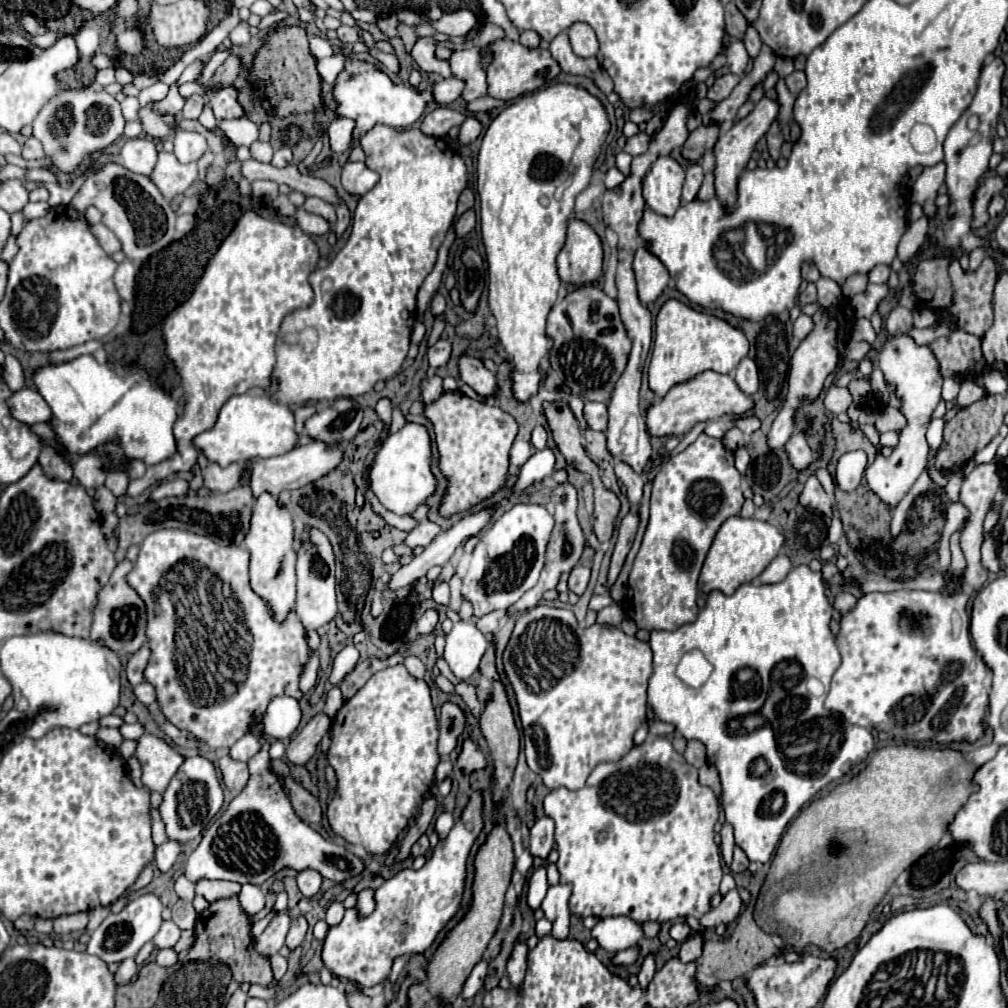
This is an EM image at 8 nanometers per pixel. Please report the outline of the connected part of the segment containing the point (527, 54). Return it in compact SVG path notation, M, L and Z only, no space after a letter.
M500 38L500 40L494 40L488 46L484 46L480 50L480 56L486 56L486 54L492 56L492 62L486 68L488 96L492 96L496 100L506 100L506 102L516 100L518 96L522 96L526 92L538 90L540 86L544 86L546 82L554 80L560 74L560 66L548 50L526 48L520 42L514 42L508 38Z

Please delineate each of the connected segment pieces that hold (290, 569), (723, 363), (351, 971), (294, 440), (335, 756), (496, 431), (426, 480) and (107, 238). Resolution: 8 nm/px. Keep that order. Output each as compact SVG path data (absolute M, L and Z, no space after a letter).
M272 494L258 496L252 512L250 532L246 536L246 546L250 548L250 588L266 600L274 620L282 622L290 612L294 612L296 602L296 552L294 552L294 522L288 508L278 506Z
M668 300L656 318L652 358L648 366L648 386L658 398L664 398L672 386L682 384L706 370L730 374L746 354L748 340L738 328L732 328L728 322L704 312L696 312L678 300Z
M474 790L448 836L438 840L420 870L402 868L374 890L376 908L370 916L360 916L358 908L348 908L342 922L328 930L322 944L322 962L334 976L356 982L362 988L372 988L390 976L398 956L408 960L424 954L434 944L436 936L460 910L470 848L484 828L482 806L482 792Z
M266 394L232 396L222 406L216 426L208 432L198 434L194 438L194 444L206 454L210 462L216 462L220 466L228 466L232 462L244 462L244 460L248 464L252 458L270 458L270 456L286 454L294 446L298 446L298 434L294 430L294 412L288 408L288 404L276 402Z
M404 664L374 672L370 680L338 710L332 720L332 744L328 764L336 770L338 788L328 804L328 822L352 846L364 846L370 854L386 854L394 846L398 834L408 826L410 816L420 812L420 804L428 794L440 756L436 752L438 722L430 700L430 688L424 680L410 676Z
M444 392L440 400L424 410L424 414L434 424L440 450L440 470L450 480L444 504L440 506L442 516L464 512L504 486L508 474L508 452L518 432L518 424L510 414L498 406L472 400L462 392Z
M406 422L398 432L386 438L380 452L376 454L370 478L374 494L390 512L398 516L414 514L414 510L436 492L438 482L430 470L430 456L432 456L432 440L424 424Z
M90 224L90 230L94 232L94 238L98 240L98 244L104 248L106 254L114 254L122 248L120 240L114 236L114 232L110 232L104 224Z

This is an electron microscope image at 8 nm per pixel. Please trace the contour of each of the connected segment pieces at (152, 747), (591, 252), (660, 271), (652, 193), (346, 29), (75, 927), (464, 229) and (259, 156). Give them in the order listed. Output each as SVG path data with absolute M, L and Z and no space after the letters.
M152 734L140 736L136 756L142 764L142 784L160 794L168 788L168 782L184 764L184 758L168 742Z
M582 220L568 222L568 236L558 254L558 274L566 284L582 286L602 274L602 242L598 234Z
M644 242L634 256L634 274L638 284L638 296L642 304L654 302L668 284L668 270L666 266L648 250Z
M662 156L652 164L644 178L644 202L660 216L674 216L680 208L682 184L684 168L670 156Z
M340 26L338 28L338 40L344 44L354 44L358 42L358 28L350 28L350 26Z
M76 912L68 916L60 916L54 920L56 934L70 934L70 932L84 932L88 924L88 912Z
M468 210L468 212L464 212L464 214L456 220L456 224L454 224L454 234L456 234L458 238L462 238L462 236L466 236L466 234L474 228L474 224L476 224L474 210Z
M256 140L250 146L250 152L252 152L252 158L258 160L258 162L270 162L272 160L272 154L274 154L272 146L268 142L260 142L260 140Z

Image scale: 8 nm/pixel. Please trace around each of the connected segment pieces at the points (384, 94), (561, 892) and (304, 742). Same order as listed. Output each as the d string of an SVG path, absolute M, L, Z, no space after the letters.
M344 54L344 58L346 58L344 68L340 70L340 74L332 84L332 96L336 102L334 114L336 118L346 116L356 122L354 140L362 138L376 124L388 124L392 128L410 128L422 116L426 104L432 102L432 92L430 92L432 88L416 92L404 84L394 84L386 72L382 72L380 68L376 68L366 60L358 60L348 54Z
M556 884L556 886L548 888L548 894L540 906L544 916L552 922L550 936L554 936L556 940L568 938L568 926L570 926L568 900L570 900L570 886L568 884Z
M316 714L304 728L302 732L290 740L286 748L286 758L292 764L306 764L312 754L316 752L318 742L330 728L330 718L326 714Z

